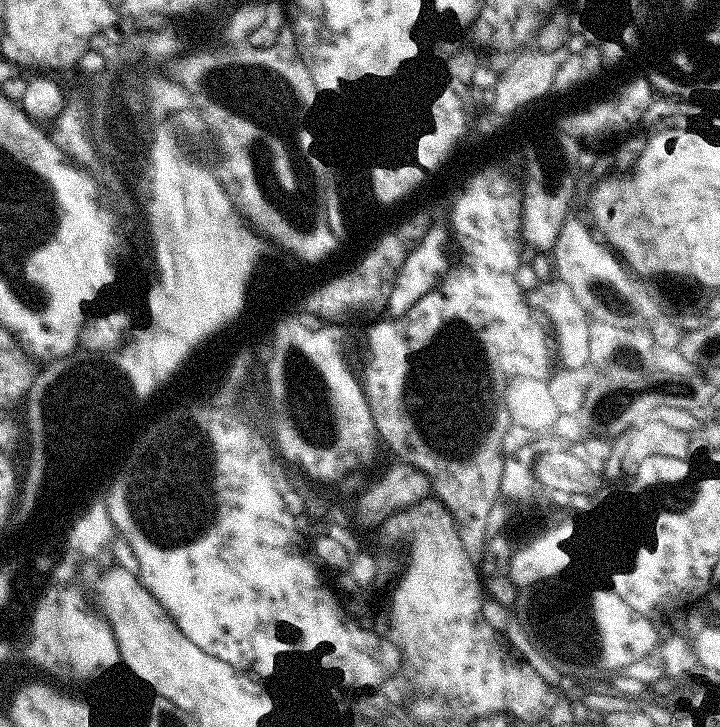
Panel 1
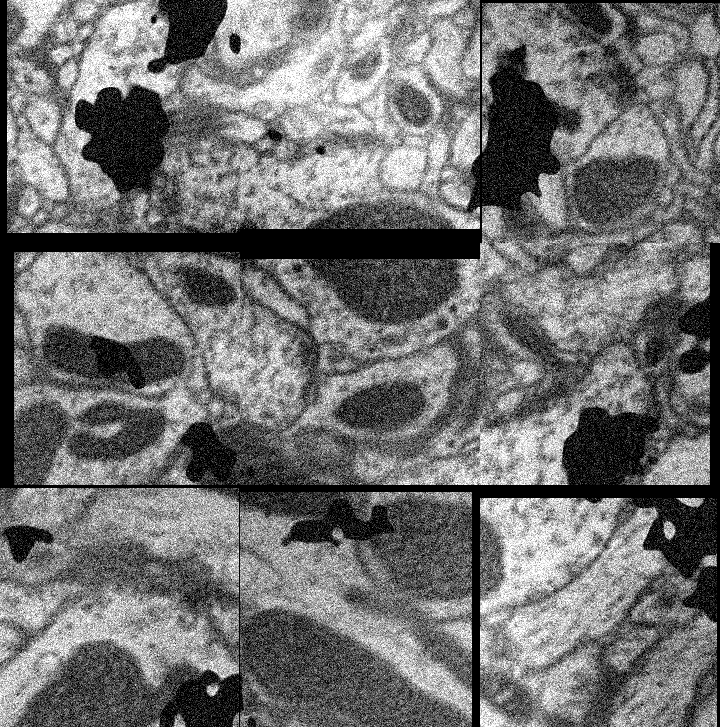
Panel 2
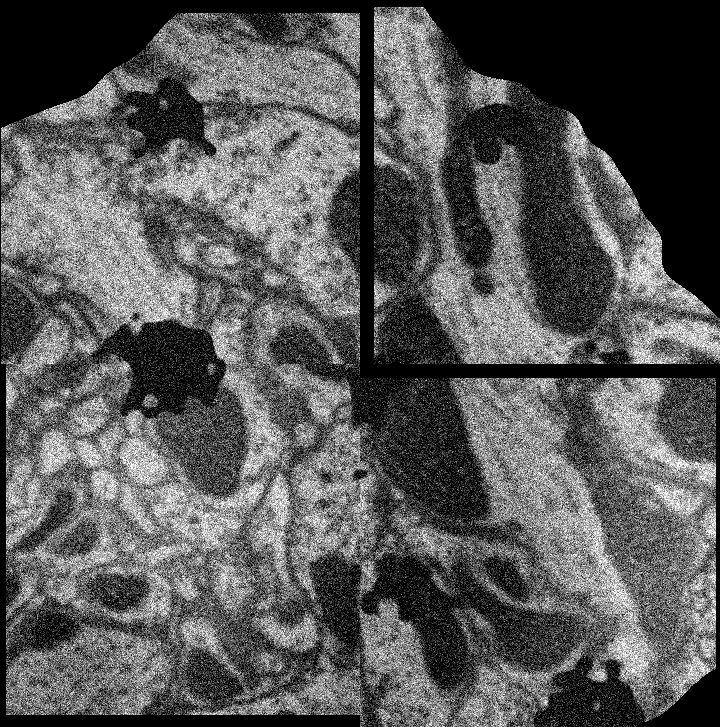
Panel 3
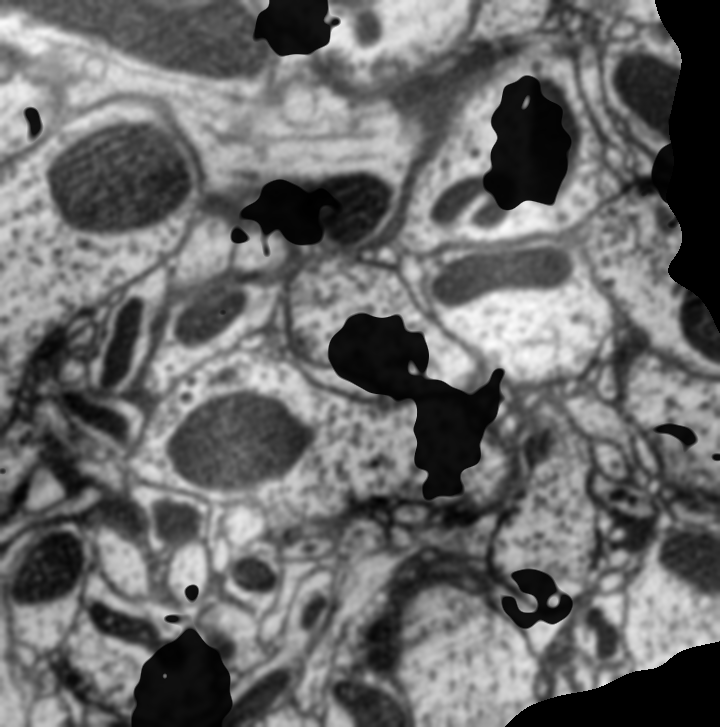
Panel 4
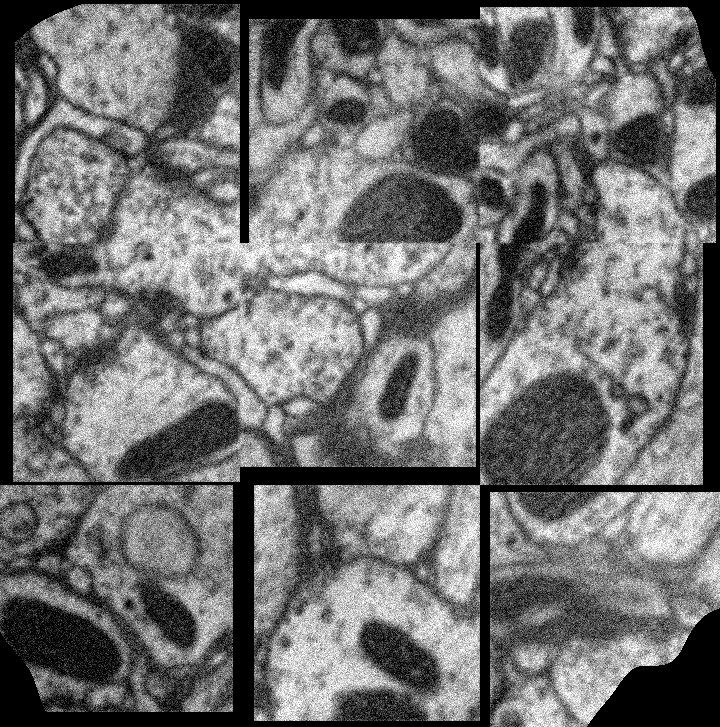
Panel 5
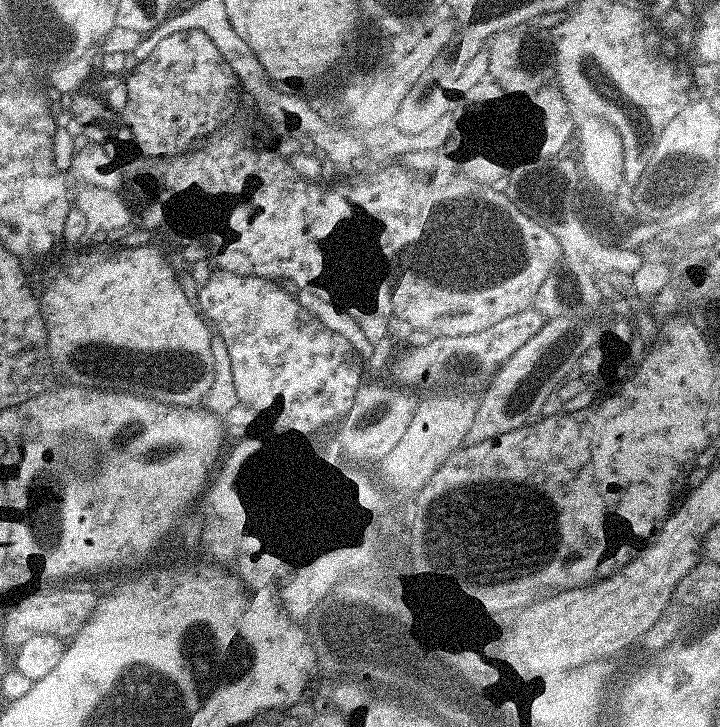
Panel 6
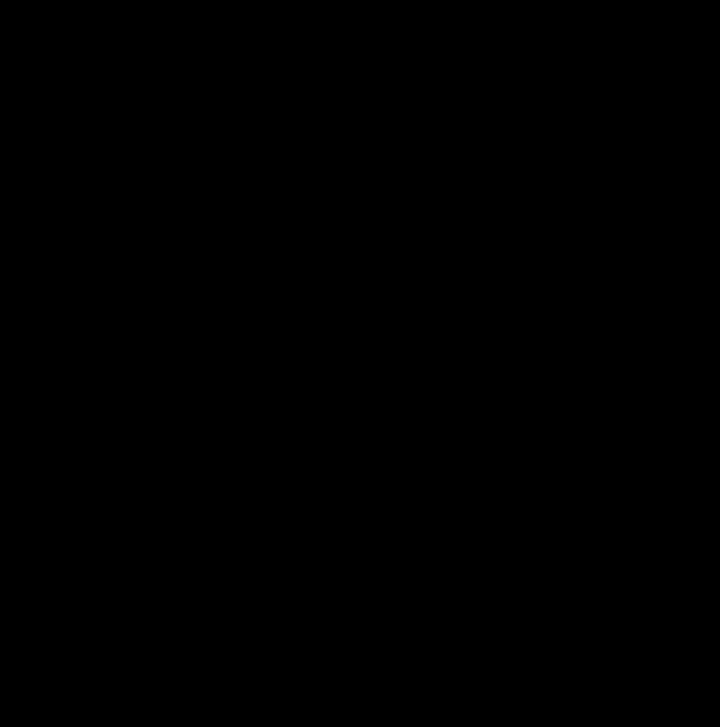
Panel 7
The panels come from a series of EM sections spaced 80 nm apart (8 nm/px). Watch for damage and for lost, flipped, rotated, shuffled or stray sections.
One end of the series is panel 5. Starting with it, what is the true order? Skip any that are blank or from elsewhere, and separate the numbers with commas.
5, 6, 4, 2, 1, 3

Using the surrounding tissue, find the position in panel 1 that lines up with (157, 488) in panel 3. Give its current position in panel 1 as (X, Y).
(518, 365)

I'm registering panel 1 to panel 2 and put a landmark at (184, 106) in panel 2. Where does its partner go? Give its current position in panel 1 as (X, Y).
(554, 154)

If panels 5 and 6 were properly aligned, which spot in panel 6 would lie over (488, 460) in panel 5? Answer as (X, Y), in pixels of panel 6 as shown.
(430, 517)

